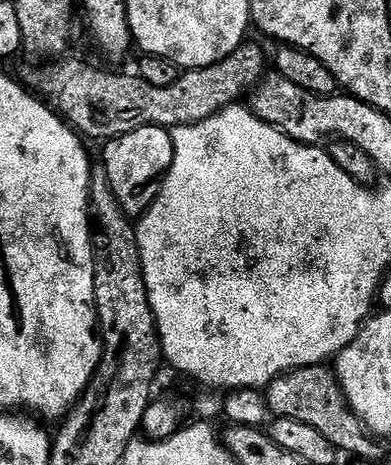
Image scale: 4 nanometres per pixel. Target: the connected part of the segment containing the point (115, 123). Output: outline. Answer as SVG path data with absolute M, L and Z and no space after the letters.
M251 41L241 43L238 49L234 49L234 53L230 53L214 65L185 70L174 81L174 85L165 87L150 85L150 81L140 78L136 73L115 75L112 71L103 71L100 67L91 67L80 59L72 58L61 57L55 61L45 62L43 65L32 65L36 67L24 67L20 71L19 78L29 92L35 93L53 111L63 116L81 136L89 140L90 138L100 139L99 141L117 139L126 133L134 133L134 129L143 127L175 129L182 125L194 125L198 121L206 121L222 109L239 104L266 74L264 51L258 44Z

